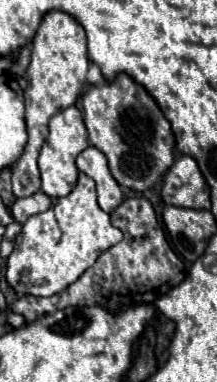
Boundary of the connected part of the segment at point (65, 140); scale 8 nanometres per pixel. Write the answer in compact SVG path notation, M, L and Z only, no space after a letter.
M73 105L67 109L61 109L51 121L49 121L49 137L39 153L39 171L41 171L41 189L51 199L65 197L71 193L71 189L77 183L77 167L75 157L89 145L85 123L81 121L81 111Z

